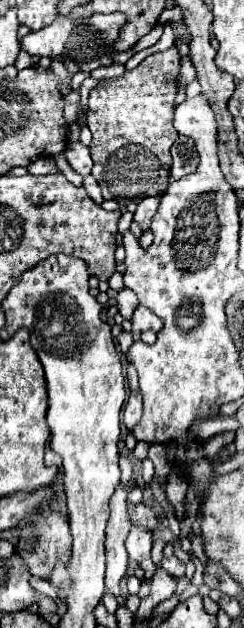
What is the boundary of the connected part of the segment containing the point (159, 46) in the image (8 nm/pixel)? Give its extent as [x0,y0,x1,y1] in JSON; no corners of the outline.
[126,23,174,69]

